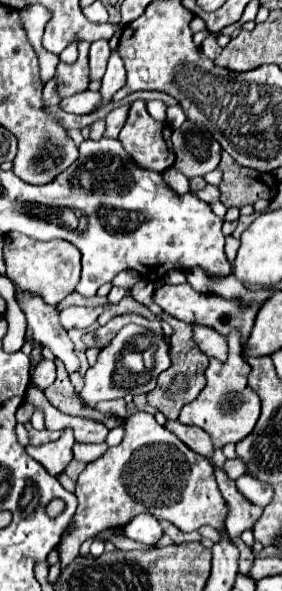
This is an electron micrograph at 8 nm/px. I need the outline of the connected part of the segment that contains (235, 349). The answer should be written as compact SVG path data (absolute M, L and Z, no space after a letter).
M235 328L225 338L229 346L227 362L217 362L215 358L209 358L209 366L205 370L205 378L207 378L205 388L201 390L197 400L193 400L181 410L181 416L179 416L181 424L195 424L203 428L211 436L215 448L221 448L227 442L235 444L241 438L245 438L255 428L255 422L261 412L261 400L253 392L253 388L247 384L251 366L241 356L241 332Z

